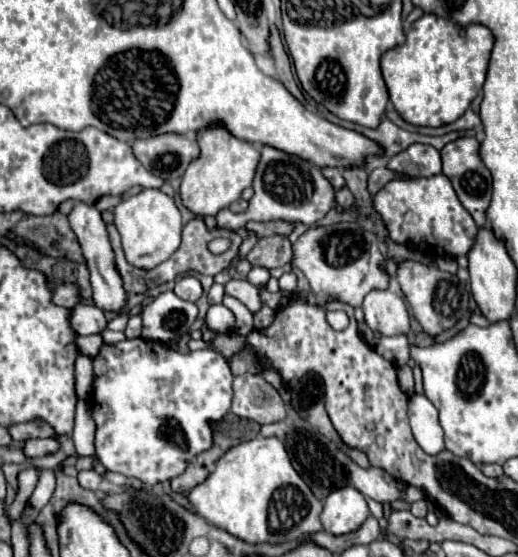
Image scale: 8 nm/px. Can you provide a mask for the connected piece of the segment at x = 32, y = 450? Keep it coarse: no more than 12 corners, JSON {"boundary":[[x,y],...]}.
{"boundary":[[27,439],[25,457],[43,457],[59,449],[55,439]]}

